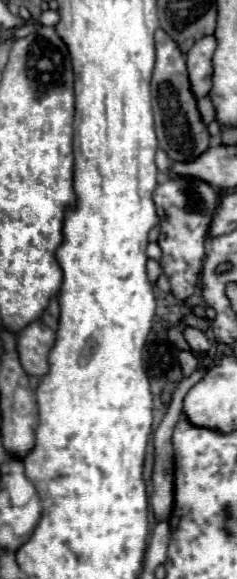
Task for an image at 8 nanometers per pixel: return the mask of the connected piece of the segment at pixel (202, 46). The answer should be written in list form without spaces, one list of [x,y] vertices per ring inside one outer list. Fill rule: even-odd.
[[[205,36],[203,40],[197,40],[187,54],[187,72],[191,80],[191,92],[195,92],[195,98],[203,98],[211,90],[211,56],[215,52],[215,46],[215,36]]]

